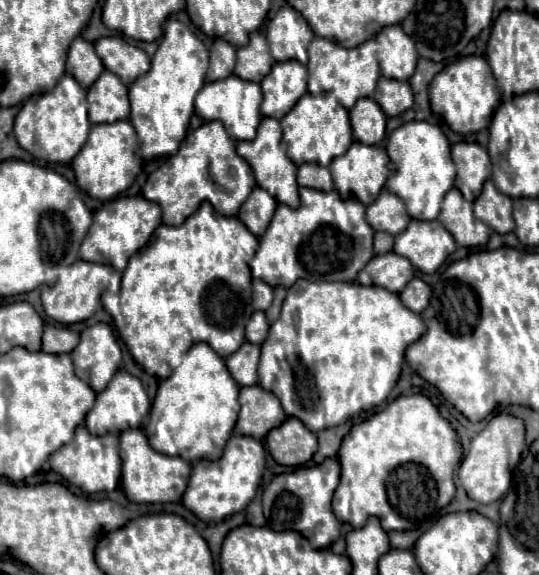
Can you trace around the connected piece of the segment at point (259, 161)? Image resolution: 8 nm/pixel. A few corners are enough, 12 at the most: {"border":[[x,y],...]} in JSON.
{"border":[[264,117],[254,141],[236,143],[278,203],[298,207],[296,165],[280,123]]}

